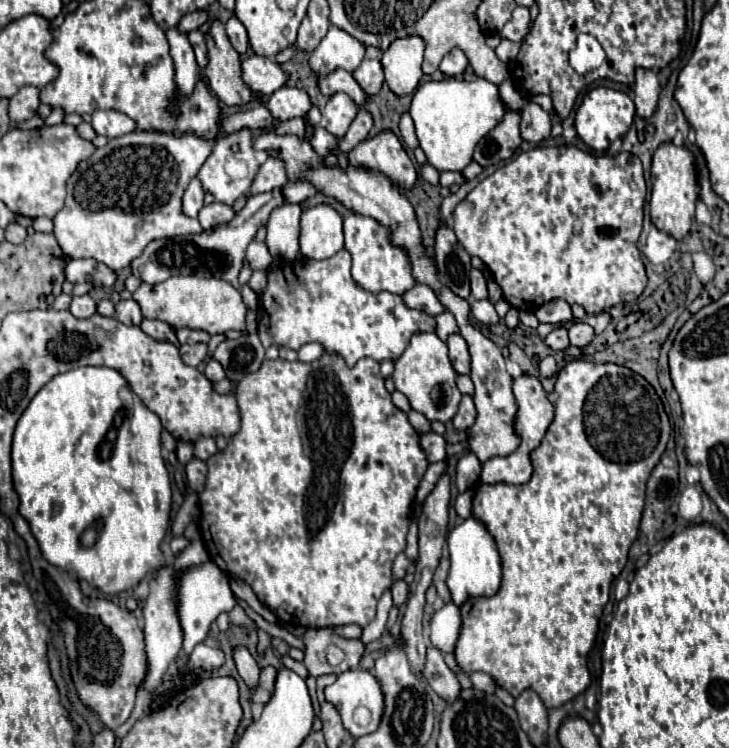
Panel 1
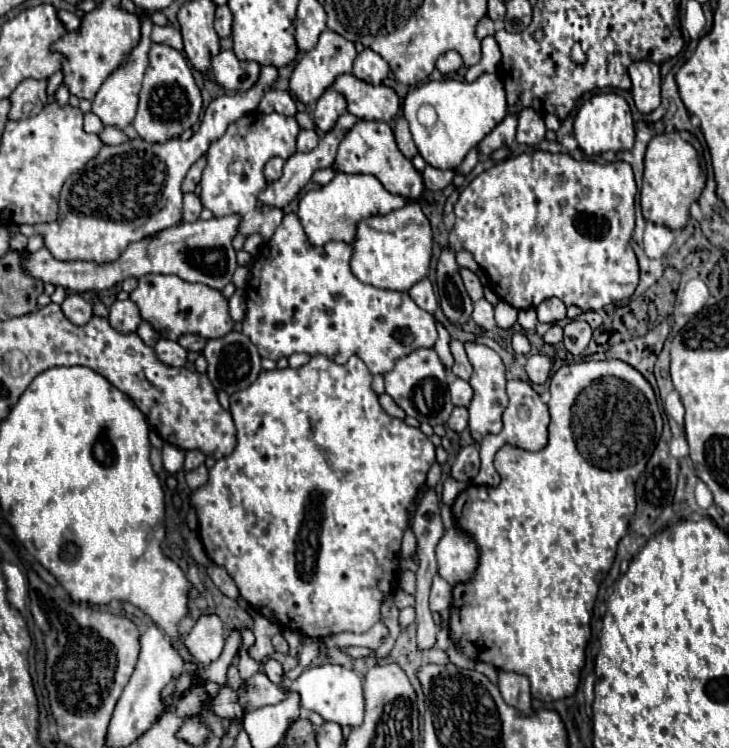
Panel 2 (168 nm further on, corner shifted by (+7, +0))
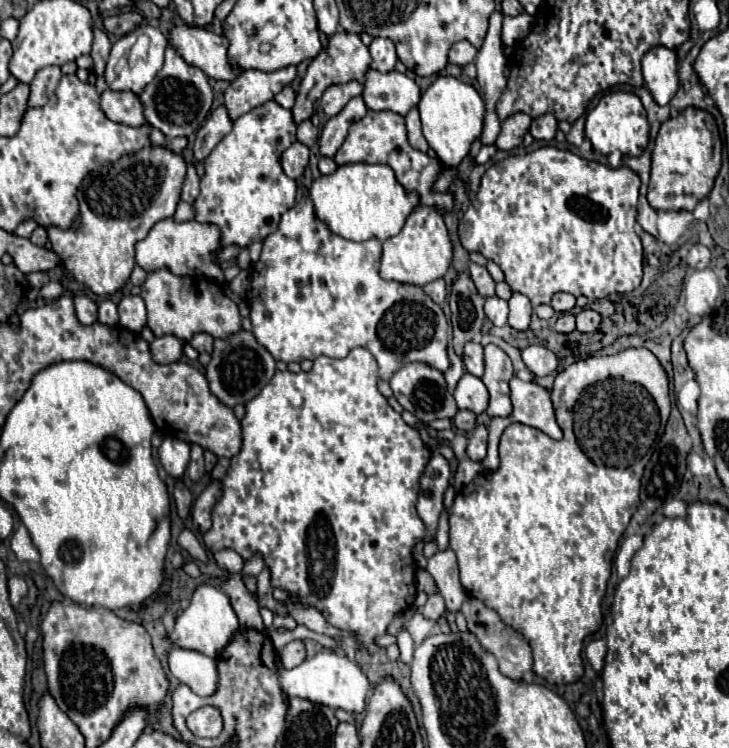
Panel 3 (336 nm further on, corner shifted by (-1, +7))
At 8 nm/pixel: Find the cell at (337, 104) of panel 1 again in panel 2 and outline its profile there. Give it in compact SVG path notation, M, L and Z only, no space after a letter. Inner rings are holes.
M327 89L327 91L319 97L317 107L315 107L315 111L313 111L313 121L315 121L315 125L317 125L323 133L331 131L331 129L335 127L335 121L347 111L345 107L347 107L345 99L343 99L339 93L335 93L333 89Z

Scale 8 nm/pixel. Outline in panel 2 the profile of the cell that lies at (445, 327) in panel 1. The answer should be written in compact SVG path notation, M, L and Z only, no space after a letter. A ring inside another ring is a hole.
M437 321L437 331L439 331L439 337L437 337L437 343L435 343L435 351L437 351L437 355L441 357L441 361L443 361L443 365L447 367L447 369L451 369L451 363L453 363L453 357L451 357L451 351L449 351L449 333L447 333L447 329Z

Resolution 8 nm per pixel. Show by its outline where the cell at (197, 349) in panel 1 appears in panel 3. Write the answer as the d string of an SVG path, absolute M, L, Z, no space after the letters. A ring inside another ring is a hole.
M161 336L151 342L151 356L159 364L177 362L183 356L183 342L175 336Z

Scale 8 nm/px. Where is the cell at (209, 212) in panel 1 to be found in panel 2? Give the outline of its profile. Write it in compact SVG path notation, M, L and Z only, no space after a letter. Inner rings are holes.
M193 193L183 195L183 219L185 221L189 221L189 223L197 221L201 217L201 211L203 211L203 205L197 195L193 195Z

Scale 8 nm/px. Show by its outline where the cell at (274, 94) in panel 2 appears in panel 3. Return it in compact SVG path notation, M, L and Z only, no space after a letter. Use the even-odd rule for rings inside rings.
M285 86L277 96L275 96L275 102L279 102L283 108L293 108L295 104L295 92L291 86Z

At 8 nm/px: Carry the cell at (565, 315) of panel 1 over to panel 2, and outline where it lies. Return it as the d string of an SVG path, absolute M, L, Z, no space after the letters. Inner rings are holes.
M551 297L551 299L545 299L537 307L537 319L539 319L539 323L557 323L557 321L565 319L565 311L567 311L567 307L563 305L563 301Z

